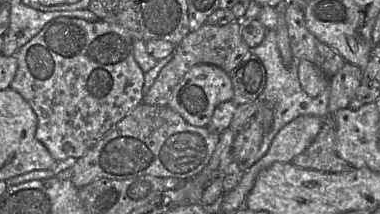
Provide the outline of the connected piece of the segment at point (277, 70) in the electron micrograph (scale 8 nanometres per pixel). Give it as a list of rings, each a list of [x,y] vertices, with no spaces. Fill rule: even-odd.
[[[267,30],[262,43],[254,48],[250,48],[250,51],[261,59],[266,69],[266,85],[262,95],[258,99],[266,100],[273,105],[274,121],[270,130],[264,134],[262,143],[257,152],[252,154],[252,156],[244,164],[238,164],[239,170],[243,174],[252,165],[264,157],[276,134],[286,124],[303,115],[313,115],[325,118],[329,114],[328,103],[331,94],[329,86],[327,86],[318,96],[314,98],[305,93],[299,81],[297,61],[294,61],[291,65],[284,64],[279,52],[277,36],[274,30]]]

